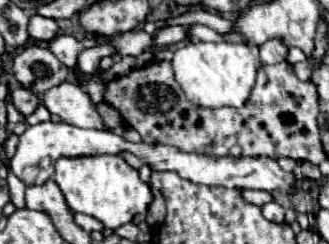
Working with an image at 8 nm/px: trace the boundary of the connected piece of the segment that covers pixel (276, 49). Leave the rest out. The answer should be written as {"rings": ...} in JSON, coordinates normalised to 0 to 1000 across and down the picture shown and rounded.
{"rings":[[[815,160],[790,193],[790,258],[851,258],[875,225],[875,193],[851,160]]]}

